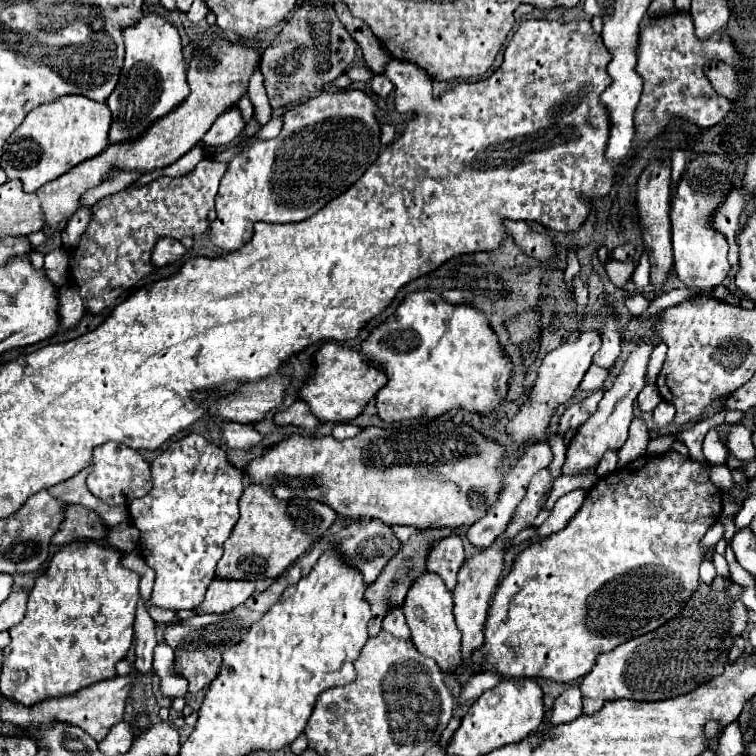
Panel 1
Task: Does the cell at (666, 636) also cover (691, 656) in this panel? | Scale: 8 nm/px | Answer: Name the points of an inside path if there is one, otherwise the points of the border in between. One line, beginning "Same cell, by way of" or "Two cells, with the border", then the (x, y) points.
Same cell, by way of (682, 642)

